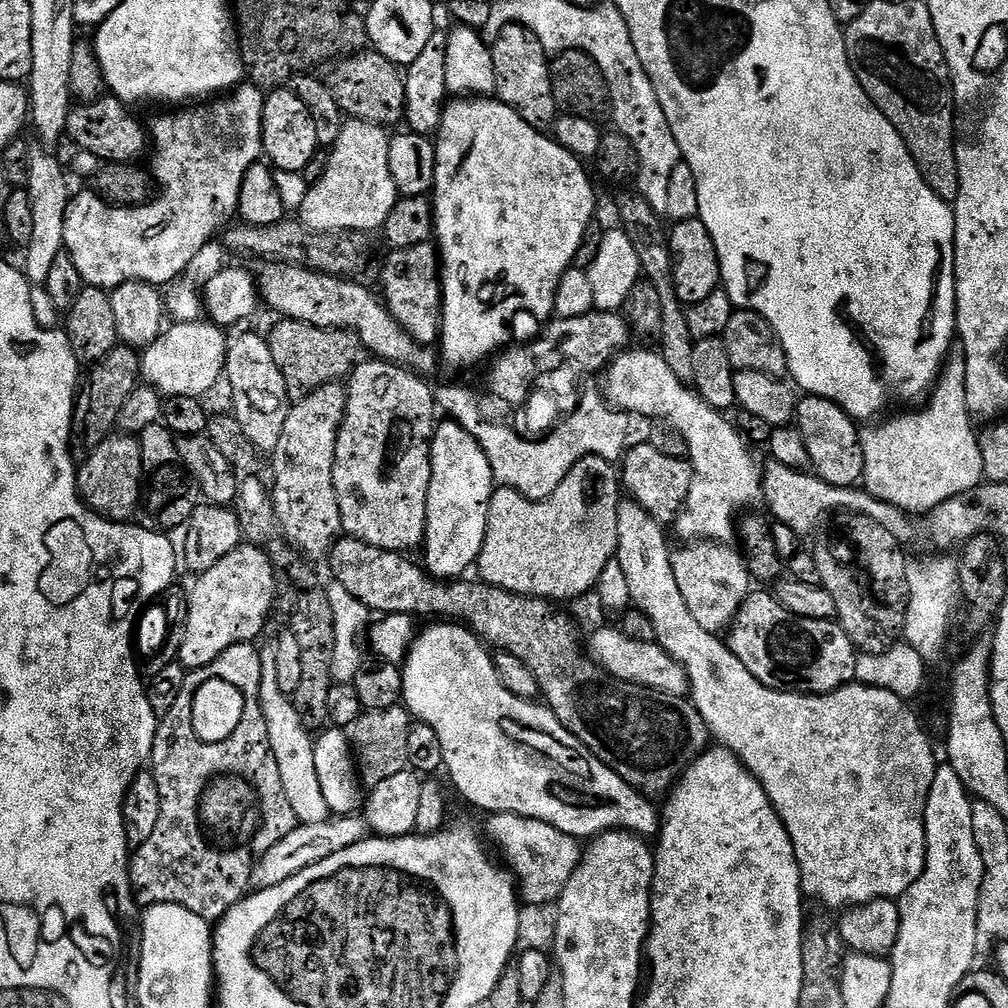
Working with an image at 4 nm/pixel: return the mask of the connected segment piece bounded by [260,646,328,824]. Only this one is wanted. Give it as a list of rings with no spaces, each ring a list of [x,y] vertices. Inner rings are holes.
[[[268,646],[261,651],[260,658],[262,660],[262,682],[260,683],[260,705],[264,711],[266,718],[266,726],[268,727],[268,737],[270,738],[270,746],[273,754],[278,762],[278,774],[282,774],[282,790],[286,790],[286,798],[290,798],[290,810],[294,810],[297,821],[302,824],[313,824],[322,819],[322,814],[328,812],[326,806],[326,797],[322,794],[322,786],[318,784],[318,770],[314,770],[314,743],[313,733],[308,733],[304,726],[305,721],[296,709],[293,701],[290,699],[289,693],[286,693],[278,686],[278,670],[276,669],[276,649]]]

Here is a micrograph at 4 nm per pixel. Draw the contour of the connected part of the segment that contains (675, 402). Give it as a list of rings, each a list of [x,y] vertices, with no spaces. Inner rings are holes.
[[[625,350],[620,353],[619,356],[615,357],[609,363],[606,369],[606,375],[608,375],[608,392],[606,388],[606,396],[609,401],[619,411],[625,414],[633,414],[632,412],[637,412],[640,416],[653,416],[656,419],[656,422],[663,422],[667,427],[677,428],[678,431],[682,434],[682,438],[686,438],[688,443],[688,455],[687,459],[692,465],[692,481],[690,482],[690,494],[686,494],[686,502],[680,508],[680,513],[676,515],[674,521],[674,527],[676,527],[676,532],[681,536],[681,541],[684,542],[732,542],[737,539],[738,536],[738,517],[745,510],[743,508],[748,508],[751,504],[760,504],[762,500],[762,472],[758,467],[756,468],[756,460],[752,457],[752,452],[748,449],[748,444],[743,440],[742,437],[736,433],[736,428],[727,420],[725,413],[723,411],[714,409],[703,400],[702,397],[697,396],[695,391],[685,381],[682,381],[678,378],[678,374],[674,374],[674,370],[670,370],[670,366],[666,366],[663,356],[660,355],[659,351],[652,350],[652,352],[632,352],[633,350]]]

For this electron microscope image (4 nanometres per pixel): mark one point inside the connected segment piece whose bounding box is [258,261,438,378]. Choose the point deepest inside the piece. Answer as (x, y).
(319, 300)

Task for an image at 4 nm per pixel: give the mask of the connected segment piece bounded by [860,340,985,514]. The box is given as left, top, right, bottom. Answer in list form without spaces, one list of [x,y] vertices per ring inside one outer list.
[[[958,340],[953,341],[940,375],[926,403],[920,407],[924,406],[917,412],[901,411],[904,412],[901,416],[896,416],[885,424],[865,427],[860,434],[864,455],[863,487],[870,495],[909,514],[933,512],[942,502],[977,488],[985,479],[978,432],[977,429],[972,429],[974,421],[966,410],[965,347]]]

